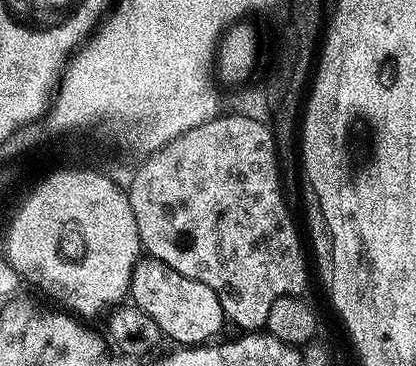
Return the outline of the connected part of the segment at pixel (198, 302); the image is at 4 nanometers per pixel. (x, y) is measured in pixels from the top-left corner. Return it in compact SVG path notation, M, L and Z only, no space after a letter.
M151 256L141 257L137 263L130 298L138 309L158 324L165 339L173 338L181 347L211 343L215 339L212 337L226 326L220 295L214 288L202 284L202 280L182 276L182 272L174 272L174 268Z

